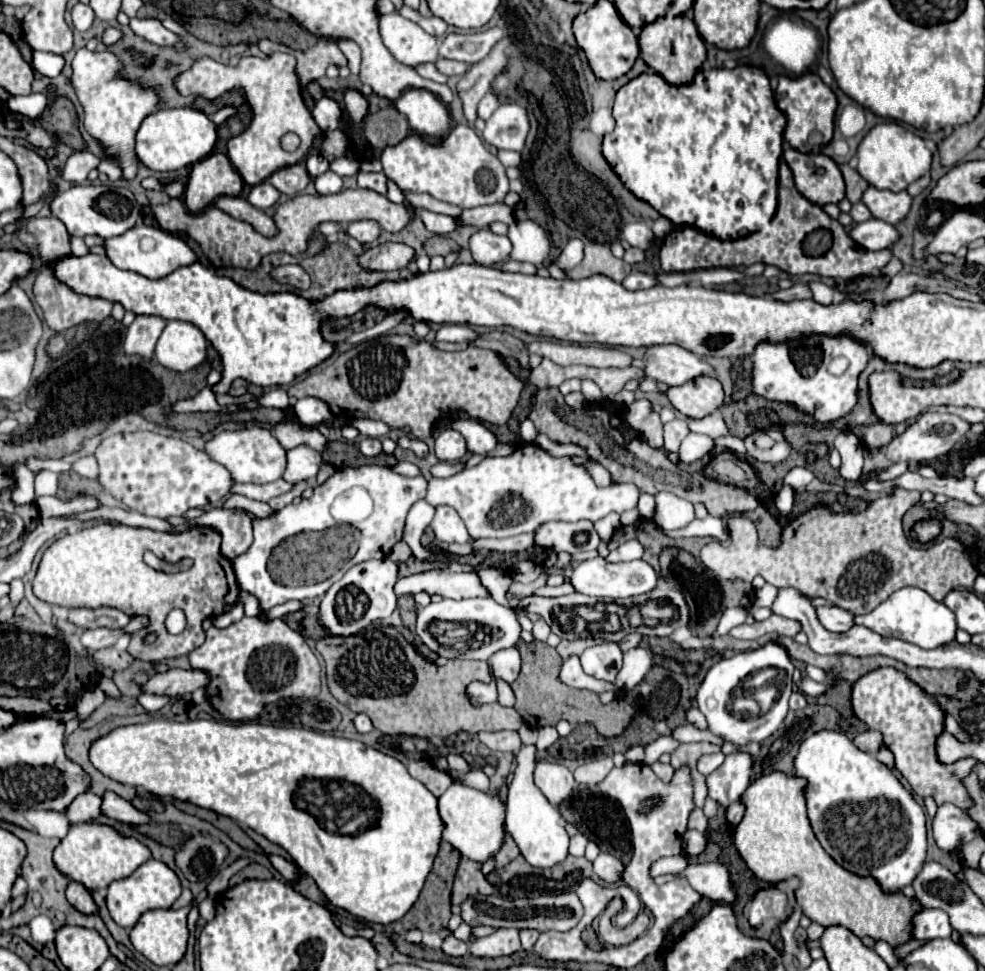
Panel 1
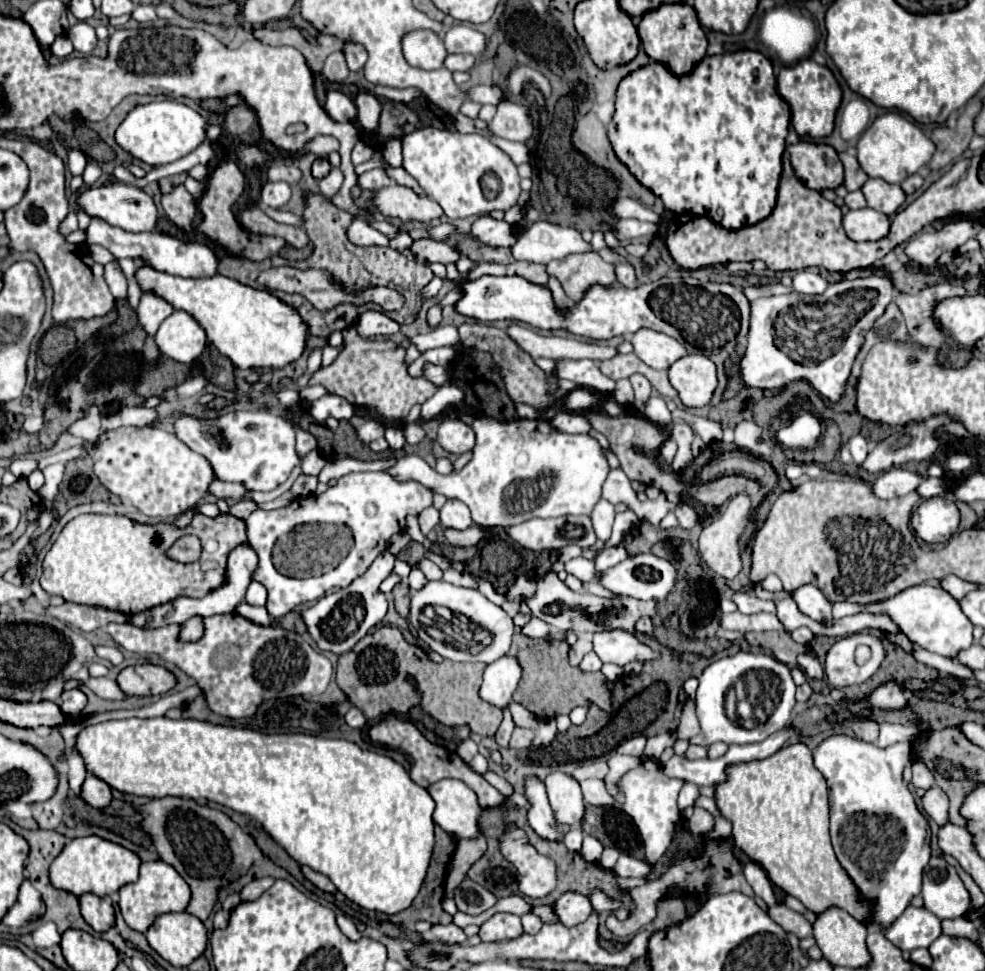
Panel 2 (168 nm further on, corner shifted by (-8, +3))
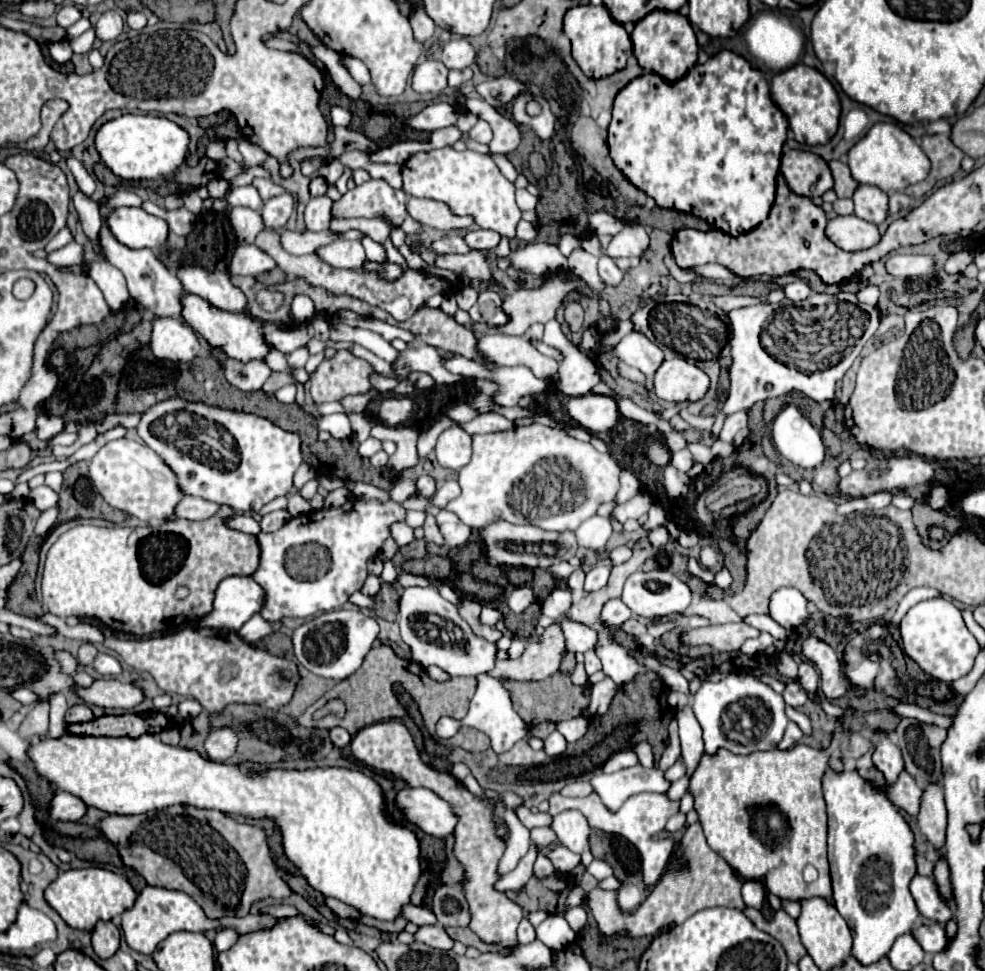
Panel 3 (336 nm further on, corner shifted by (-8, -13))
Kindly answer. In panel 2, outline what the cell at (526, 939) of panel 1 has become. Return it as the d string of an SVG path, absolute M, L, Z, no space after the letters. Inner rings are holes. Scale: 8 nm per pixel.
M524 914L522 916L522 926L524 926L524 932L528 934L536 934L540 928L542 928L542 920L536 916L536 914Z

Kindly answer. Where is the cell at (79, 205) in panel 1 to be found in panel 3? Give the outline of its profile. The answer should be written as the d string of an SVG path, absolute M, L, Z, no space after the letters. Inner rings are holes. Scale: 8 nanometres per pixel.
M116 208L106 218L106 226L128 248L158 248L168 238L168 224L142 208Z

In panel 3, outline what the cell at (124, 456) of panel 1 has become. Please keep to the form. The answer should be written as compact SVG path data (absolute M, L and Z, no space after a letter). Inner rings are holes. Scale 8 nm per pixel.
M128 438L112 440L90 460L92 488L112 506L138 520L164 522L176 514L176 506L184 498L178 474L146 444Z

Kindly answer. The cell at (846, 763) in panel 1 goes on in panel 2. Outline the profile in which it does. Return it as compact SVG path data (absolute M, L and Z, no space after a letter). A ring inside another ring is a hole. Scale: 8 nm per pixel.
M830 736L828 740L824 740L816 750L814 750L814 766L822 772L822 776L828 782L828 794L830 794L830 836L832 836L832 846L836 852L838 862L842 864L842 868L846 870L846 874L852 878L854 886L858 888L858 896L860 900L868 900L870 902L870 918L866 922L866 926L878 926L878 928L888 928L912 902L912 898L916 894L920 894L920 882L922 882L922 870L930 860L930 826L926 822L926 818L920 814L920 810L916 808L914 796L910 794L906 782L902 780L902 770L910 760L910 744L900 742L894 744L890 748L878 748L876 744L868 744L868 742L858 742L856 748L840 748L840 736Z

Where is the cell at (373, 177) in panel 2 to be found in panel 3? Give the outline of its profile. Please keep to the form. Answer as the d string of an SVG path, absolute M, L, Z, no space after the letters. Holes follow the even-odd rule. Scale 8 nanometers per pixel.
M368 180L362 186L348 190L340 200L334 202L332 216L337 218L376 218L386 216L392 224L400 226L406 218L406 194L390 188L384 180Z

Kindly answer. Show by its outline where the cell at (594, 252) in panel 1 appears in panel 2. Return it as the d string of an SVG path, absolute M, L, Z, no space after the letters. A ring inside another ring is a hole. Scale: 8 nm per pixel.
M594 252L570 254L566 258L552 260L546 264L546 274L554 276L562 284L566 296L574 304L578 304L578 300L582 300L582 296L586 294L586 288L590 288L590 284L606 286L616 280L614 266L604 262Z

